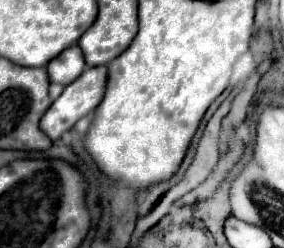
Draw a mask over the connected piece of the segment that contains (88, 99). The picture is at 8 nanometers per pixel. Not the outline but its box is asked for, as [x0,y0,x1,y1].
[40,66,108,140]

